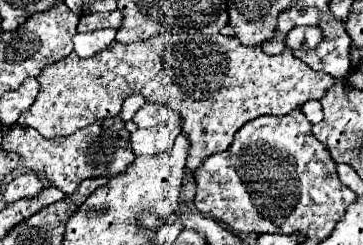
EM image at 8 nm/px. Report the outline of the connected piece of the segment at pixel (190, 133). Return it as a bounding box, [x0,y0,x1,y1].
[18,35,336,171]

